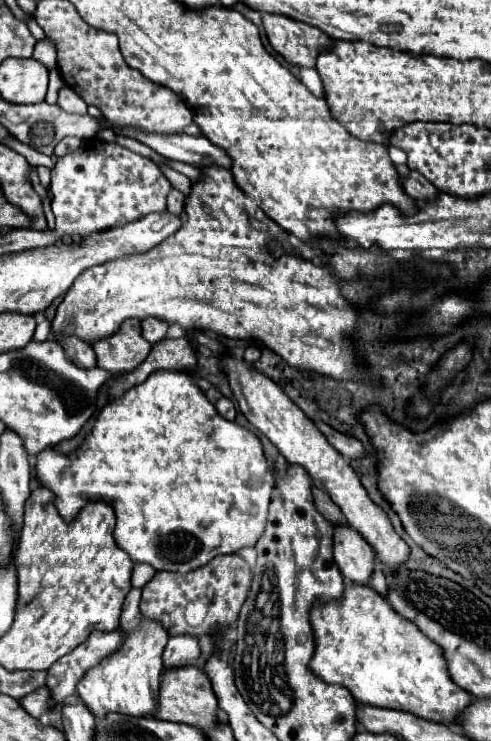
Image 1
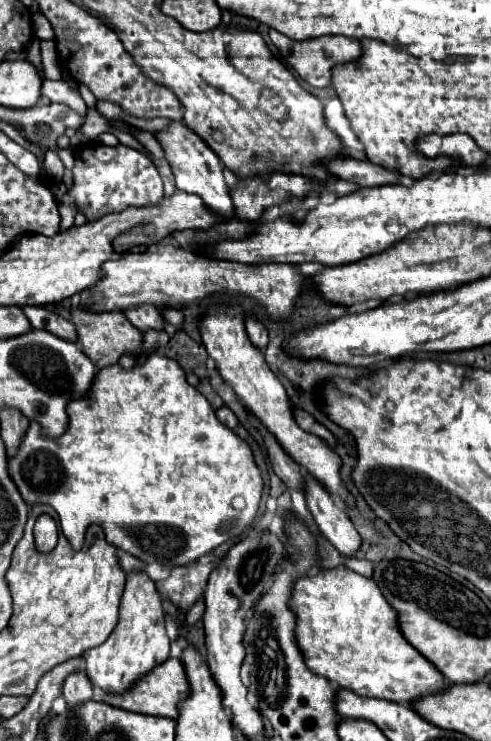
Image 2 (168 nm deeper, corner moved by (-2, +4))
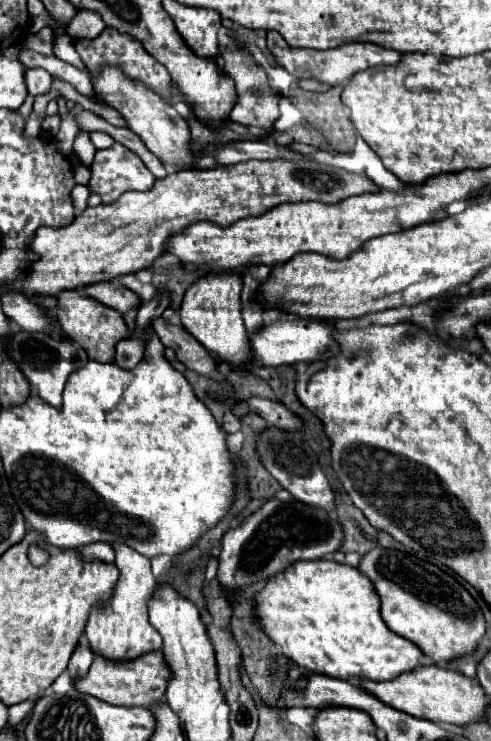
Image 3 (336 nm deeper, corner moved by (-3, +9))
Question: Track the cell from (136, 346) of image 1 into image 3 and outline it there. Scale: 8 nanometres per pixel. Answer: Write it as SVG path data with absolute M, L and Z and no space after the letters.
M63 290L57 294L57 320L65 336L73 338L73 342L77 342L87 352L89 360L103 364L115 360L115 344L127 336L125 320L117 310L93 302L93 298L81 296L77 290Z

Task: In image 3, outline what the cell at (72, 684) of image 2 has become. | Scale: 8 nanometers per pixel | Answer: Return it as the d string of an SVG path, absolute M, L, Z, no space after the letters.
M81 636L81 640L79 640L79 644L77 644L77 648L75 648L73 656L71 656L71 660L69 660L69 666L67 666L67 670L69 670L69 674L71 674L73 680L87 674L91 662L93 662L93 656L95 654L93 654L87 638Z

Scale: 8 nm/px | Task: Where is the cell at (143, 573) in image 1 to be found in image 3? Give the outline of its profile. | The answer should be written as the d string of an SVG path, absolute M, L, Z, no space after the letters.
M89 544L85 548L81 548L81 556L91 562L91 560L99 560L99 562L113 562L115 552L109 544Z

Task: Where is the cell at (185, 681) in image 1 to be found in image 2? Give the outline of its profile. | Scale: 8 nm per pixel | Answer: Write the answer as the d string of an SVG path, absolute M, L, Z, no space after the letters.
M170 657L160 667L156 667L156 671L152 671L152 675L146 675L140 683L136 683L136 687L132 687L132 691L128 691L128 695L102 695L102 701L110 703L114 707L126 709L126 711L134 711L134 713L178 719L178 703L186 701L188 697L190 697L190 683L186 677L184 663L180 659Z

